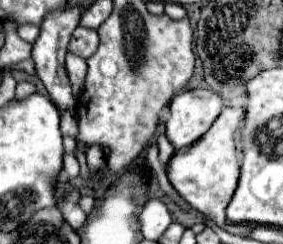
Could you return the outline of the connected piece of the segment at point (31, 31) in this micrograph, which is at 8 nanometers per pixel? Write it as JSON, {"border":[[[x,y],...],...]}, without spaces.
{"border":[[[24,23],[18,27],[18,35],[28,43],[34,43],[34,39],[38,37],[38,31],[40,31],[38,25],[32,25],[32,23]]]}

